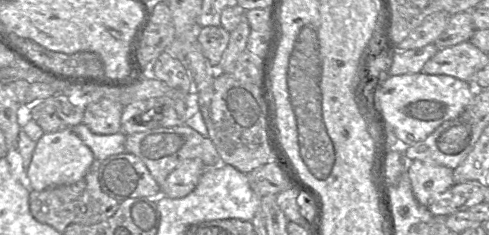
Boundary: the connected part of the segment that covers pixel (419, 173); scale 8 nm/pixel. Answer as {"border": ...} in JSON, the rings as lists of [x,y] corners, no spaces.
{"border":[[[421,160],[409,161],[407,174],[415,198],[426,207],[432,197],[445,192],[454,184],[453,169]]]}

